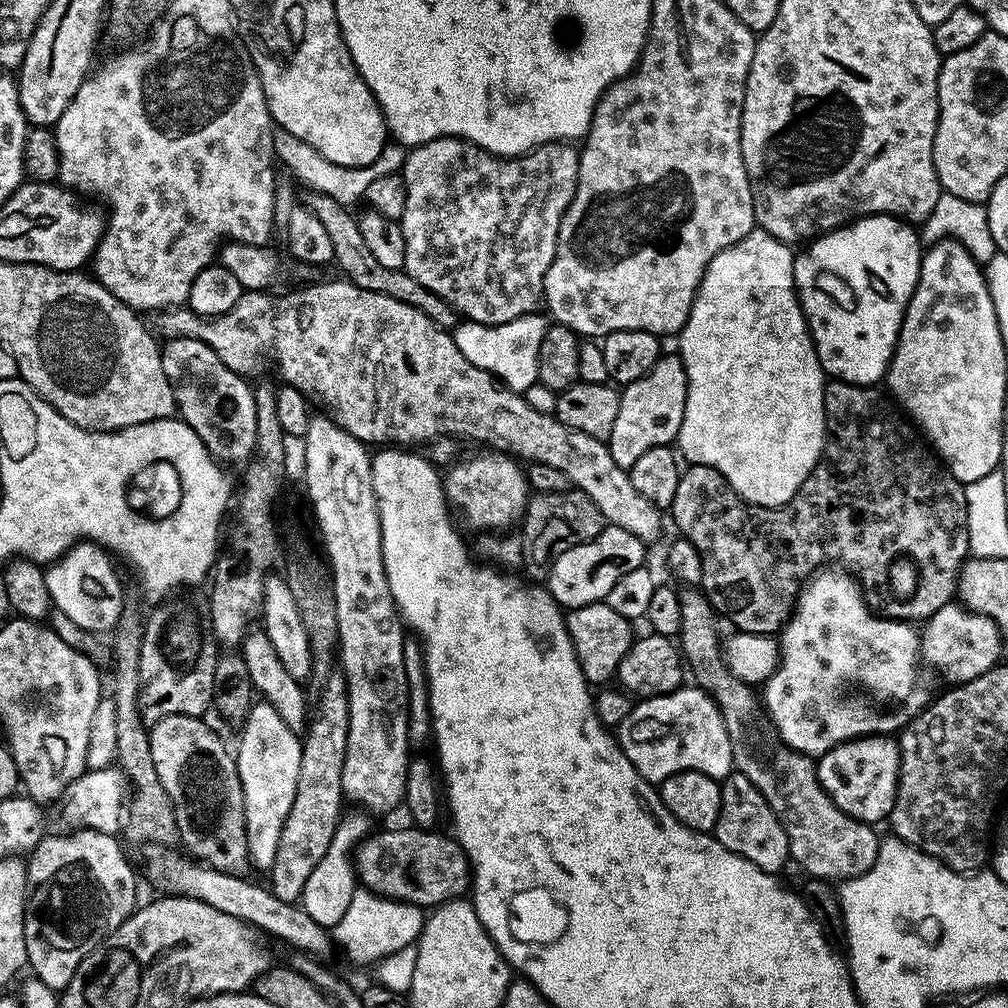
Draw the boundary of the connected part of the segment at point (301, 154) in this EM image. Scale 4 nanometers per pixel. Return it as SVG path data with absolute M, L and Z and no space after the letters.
M278 128L273 131L272 150L273 157L280 161L293 173L290 173L303 187L313 192L326 194L340 205L351 207L363 199L364 194L371 182L377 178L385 177L386 174L399 173L404 166L407 151L393 142L385 143L382 153L368 167L344 167L322 158L313 147L302 139L295 138L288 131Z

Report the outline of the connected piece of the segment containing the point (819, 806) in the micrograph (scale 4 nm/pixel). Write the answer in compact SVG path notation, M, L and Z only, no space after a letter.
M688 586L680 592L682 606L682 622L678 647L687 671L694 679L695 687L703 688L712 696L713 702L720 708L722 720L725 722L726 732L729 734L730 746L733 747L733 762L735 771L741 772L750 782L754 782L757 790L766 798L766 802L774 810L774 814L782 822L788 835L788 855L802 871L808 872L809 877L829 882L843 882L860 876L874 866L878 858L881 837L876 836L877 829L871 824L864 824L848 816L826 794L824 787L816 777L816 765L813 757L804 756L794 751L776 735L761 697L753 685L742 682L731 673L725 660L722 647L722 636L716 633L716 620L711 602L699 587Z

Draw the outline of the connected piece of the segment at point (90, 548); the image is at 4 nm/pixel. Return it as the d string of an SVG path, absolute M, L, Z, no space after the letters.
M81 542L68 549L45 571L46 586L55 608L62 610L78 626L95 634L111 633L126 607L120 580L108 559L109 553L100 545Z

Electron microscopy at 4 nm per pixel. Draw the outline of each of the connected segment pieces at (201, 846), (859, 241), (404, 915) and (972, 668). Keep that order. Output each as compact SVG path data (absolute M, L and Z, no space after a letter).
M171 716L170 718L162 718L162 722L151 725L148 737L150 738L150 755L154 757L154 770L158 770L159 781L162 783L163 789L166 790L166 794L171 800L172 808L175 810L177 835L179 841L183 842L189 851L187 853L220 872L245 875L247 873L246 868L249 869L250 866L248 835L245 832L245 792L242 790L241 778L236 769L236 758L230 748L228 752L227 746L220 741L219 734L210 725L203 724L204 722L199 716Z
M866 216L816 237L805 252L795 253L792 265L796 294L825 377L865 386L879 385L879 380L881 383L887 377L900 327L920 277L922 240L912 228L911 223L895 216Z
M360 886L353 892L352 901L346 909L344 918L332 928L332 938L344 948L352 961L374 964L386 955L413 943L414 937L423 931L425 919L425 911L416 904L378 896Z
M953 602L942 606L930 617L920 632L920 659L925 665L937 668L949 685L965 684L1001 663L1002 641L998 626L990 618L969 612L963 604Z

